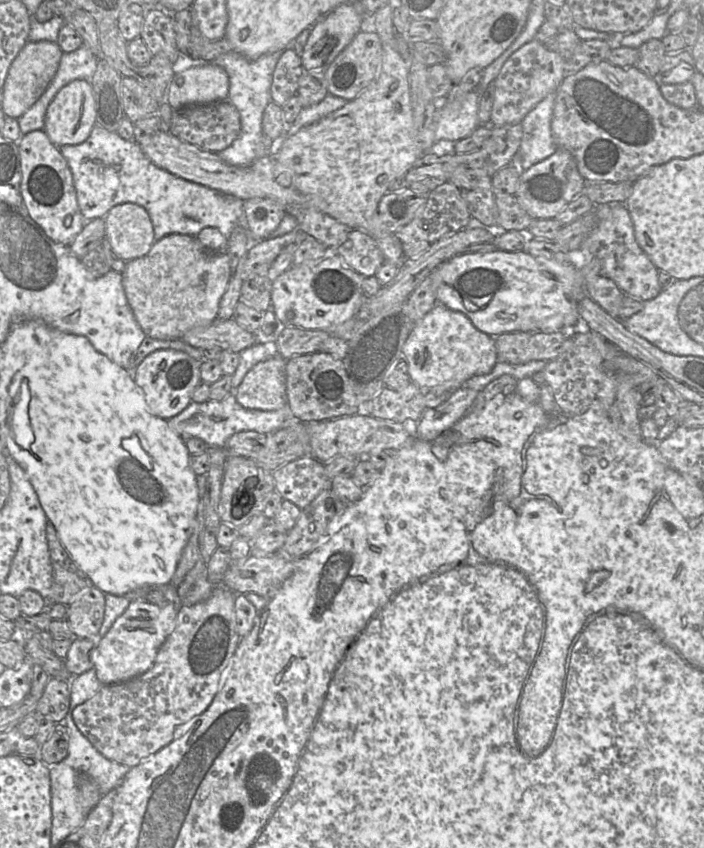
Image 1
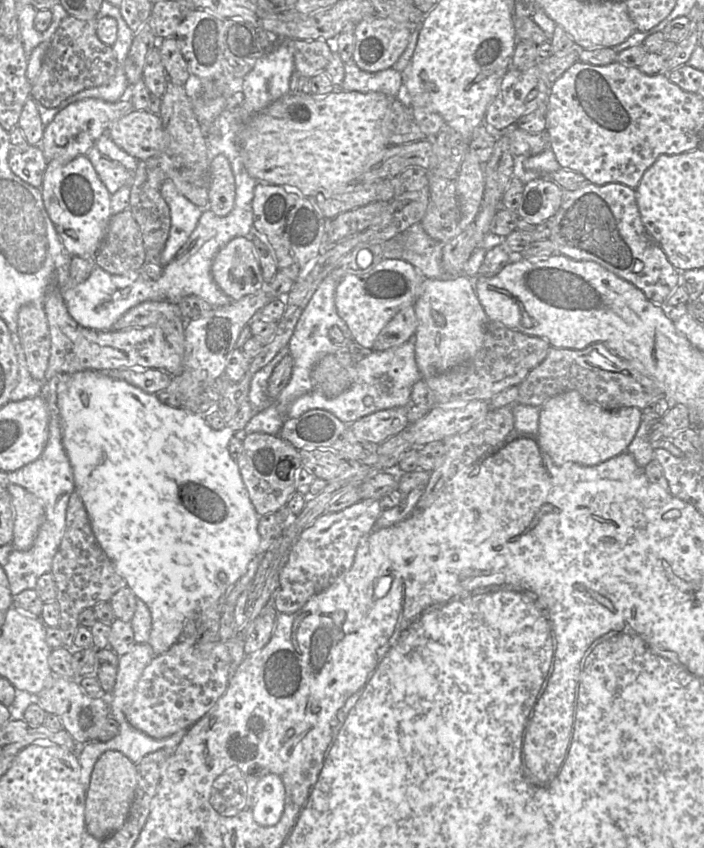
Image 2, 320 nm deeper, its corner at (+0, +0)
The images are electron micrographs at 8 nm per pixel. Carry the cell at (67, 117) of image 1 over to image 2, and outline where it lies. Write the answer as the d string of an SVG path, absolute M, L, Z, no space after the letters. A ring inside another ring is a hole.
M129 92L125 98L117 102L87 98L69 104L44 129L40 147L46 160L72 160L79 155L86 155L97 139L102 134L106 134L114 122L132 110L134 109L129 99Z

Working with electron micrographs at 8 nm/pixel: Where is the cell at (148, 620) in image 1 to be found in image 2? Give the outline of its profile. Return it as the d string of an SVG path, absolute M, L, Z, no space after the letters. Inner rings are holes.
M84 370L63 374L57 379L57 408L62 425L62 444L73 469L75 489L81 495L95 539L117 572L126 581L135 596L150 610L152 626L148 644L155 656L169 651L183 631L186 619L206 606L224 603L229 589L247 572L249 564L257 556L260 543L259 515L256 513L247 489L242 481L237 462L228 451L228 444L235 435L243 435L243 429L255 415L249 400L239 408L236 416L221 430L213 430L202 414L185 408L174 408L161 403L156 394L147 393L126 381L109 377L105 373Z

